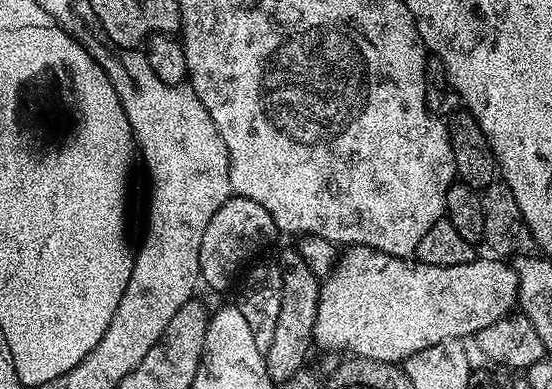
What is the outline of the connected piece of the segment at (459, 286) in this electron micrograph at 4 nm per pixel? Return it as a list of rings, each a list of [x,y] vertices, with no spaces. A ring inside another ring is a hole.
[[[364,244],[350,245],[344,252],[347,253],[344,256],[342,253],[336,259],[334,270],[319,285],[314,343],[318,347],[320,344],[320,349],[323,350],[334,350],[340,354],[354,354],[356,357],[365,360],[376,360],[377,362],[385,362],[386,364],[399,364],[402,361],[408,360],[410,356],[417,354],[421,350],[429,350],[429,346],[437,346],[437,342],[463,340],[464,338],[474,337],[476,332],[485,330],[485,326],[493,326],[493,322],[497,322],[503,316],[508,315],[516,307],[519,298],[519,276],[515,273],[515,269],[510,263],[504,262],[499,258],[491,258],[495,260],[476,258],[471,262],[465,262],[464,265],[433,266],[423,264],[420,260],[414,258],[385,254],[381,250],[370,248]]]

